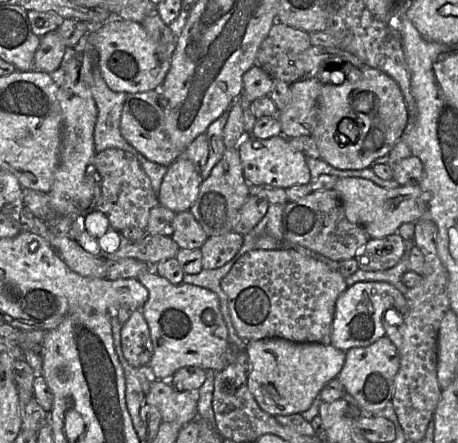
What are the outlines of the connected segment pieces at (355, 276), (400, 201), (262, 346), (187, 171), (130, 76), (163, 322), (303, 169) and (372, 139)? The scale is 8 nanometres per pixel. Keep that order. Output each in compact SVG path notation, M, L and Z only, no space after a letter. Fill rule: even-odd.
M405 240L405 251L399 262L390 269L384 271L364 271L360 268L346 278L347 286L351 286L357 282L382 281L387 282L397 288L404 296L408 291L408 287L402 282L402 276L408 270L409 256L411 249L414 247L414 240Z
M339 178L334 188L342 201L346 218L365 229L370 238L383 238L397 233L404 223L415 223L424 213L423 195L419 184L386 189L372 181L358 178Z
M282 338L249 341L248 388L262 410L276 416L300 413L310 408L321 390L337 378L345 363L345 352L330 345L298 343Z
M185 155L180 156L167 167L157 194L159 203L176 214L189 211L198 197L202 181L193 162Z
M126 19L102 24L90 34L98 53L98 67L107 85L128 94L158 90L170 69L172 56L148 35L141 23Z
M153 270L142 271L137 278L148 290L149 297L142 307L153 343L153 356L148 373L153 379L164 380L186 366L198 366L216 372L235 361L229 342L228 329L223 319L218 296L211 290L192 284L173 284Z
M253 135L245 136L238 145L243 174L251 186L271 185L287 189L294 185L310 184L311 175L306 164L306 156L293 148L284 135L260 139Z
M368 66L361 72L362 78L355 83L323 84L317 99L318 120L310 136L317 145L320 158L340 170L371 168L376 161L386 160L408 123L407 106L396 81ZM343 118L352 119L358 125L358 131L339 136L338 126Z

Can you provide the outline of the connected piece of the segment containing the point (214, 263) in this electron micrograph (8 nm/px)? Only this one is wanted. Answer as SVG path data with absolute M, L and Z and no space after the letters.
M234 231L209 237L201 247L203 268L216 269L224 266L237 254L242 245L243 236Z

